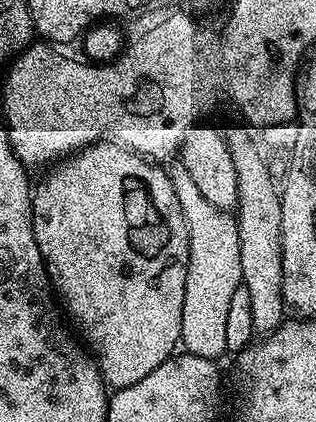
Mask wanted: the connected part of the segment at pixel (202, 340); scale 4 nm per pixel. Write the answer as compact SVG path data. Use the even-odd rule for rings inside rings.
M182 166L171 169L172 185L178 194L178 202L182 206L182 214L186 218L186 230L188 231L188 269L186 270L186 290L182 302L182 330L180 339L182 348L187 355L201 356L207 360L219 361L220 355L228 352L226 346L226 314L230 307L230 298L234 290L242 287L242 266L239 262L232 264L220 264L220 216L221 209L214 207L202 194L198 194L198 186L190 179L190 174Z

